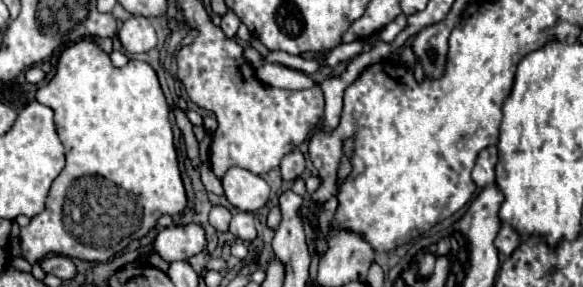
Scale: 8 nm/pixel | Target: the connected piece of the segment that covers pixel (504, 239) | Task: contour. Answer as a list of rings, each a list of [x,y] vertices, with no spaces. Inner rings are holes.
[[[507,224],[501,226],[501,230],[499,230],[497,238],[495,238],[495,246],[497,246],[499,254],[503,254],[503,256],[511,256],[511,252],[519,246],[519,242],[521,242],[519,234],[517,232],[513,234],[513,228],[507,226]],[[513,242],[515,242],[515,246],[513,246]]]

